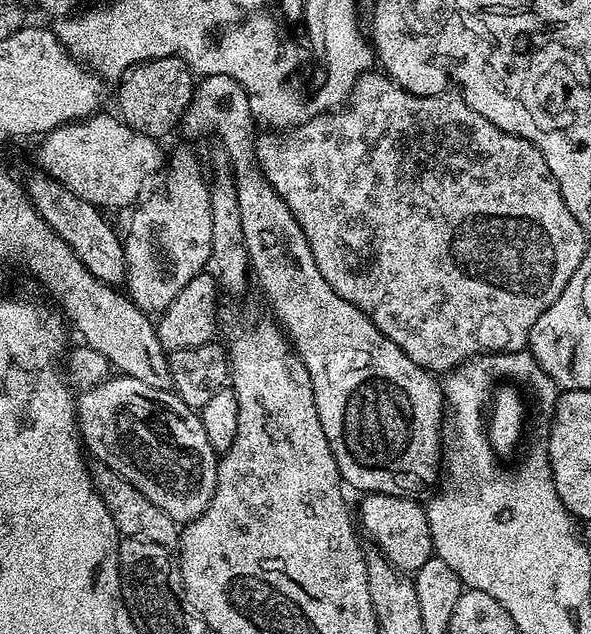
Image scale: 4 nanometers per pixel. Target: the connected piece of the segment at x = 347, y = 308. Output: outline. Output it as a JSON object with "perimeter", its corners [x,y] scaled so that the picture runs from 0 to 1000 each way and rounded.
{"perimeter":[[[354,118],[342,123],[332,132],[328,150],[323,151],[323,161],[306,192],[306,203],[308,208],[316,208],[323,216],[343,216],[349,210],[365,210],[377,221],[372,224],[376,233],[382,235],[387,243],[391,271],[396,273],[401,289],[401,320],[408,326],[408,364],[415,364],[415,390],[425,410],[425,429],[430,442],[438,442],[438,450],[445,454],[453,478],[459,479],[460,489],[457,487],[457,492],[462,495],[464,505],[470,506],[474,519],[486,527],[486,536],[491,538],[494,550],[509,566],[509,573],[516,573],[516,585],[523,585],[523,604],[530,604],[530,629],[536,636],[536,655],[543,661],[550,692],[557,692],[557,705],[567,719],[575,752],[592,770],[596,765],[597,770],[609,771],[609,779],[614,781],[643,778],[645,781],[709,787],[714,785],[714,778],[726,776],[729,770],[734,773],[746,752],[746,716],[753,708],[753,700],[750,702],[750,658],[753,664],[750,609],[723,584],[706,573],[699,573],[699,566],[692,566],[692,560],[685,560],[685,554],[679,554],[679,547],[672,547],[672,541],[660,538],[611,489],[597,484],[597,478],[577,472],[577,465],[570,465],[570,459],[563,459],[563,453],[557,453],[557,446],[550,446],[550,434],[543,434],[543,426],[536,421],[536,409],[530,409],[530,396],[523,396],[523,377],[516,377],[516,364],[509,364],[509,352],[503,352],[503,345],[496,345],[496,333],[489,333],[489,326],[479,319],[475,308],[469,308],[469,301],[462,301],[462,295],[442,270],[438,254],[431,249],[435,192],[425,181],[425,151],[418,148],[418,134],[387,118]]]}

